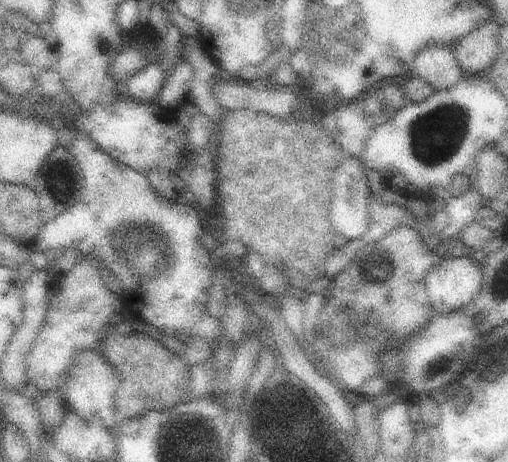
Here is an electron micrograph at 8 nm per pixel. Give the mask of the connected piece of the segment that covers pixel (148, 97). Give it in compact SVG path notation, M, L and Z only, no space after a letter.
M159 60L157 64L149 64L147 68L143 68L141 72L137 72L129 82L129 92L127 92L127 98L129 100L137 100L137 102L155 102L155 98L159 96L159 92L163 90L165 82L167 82L167 76L169 76L169 70L171 68L165 68L161 64L163 60Z

